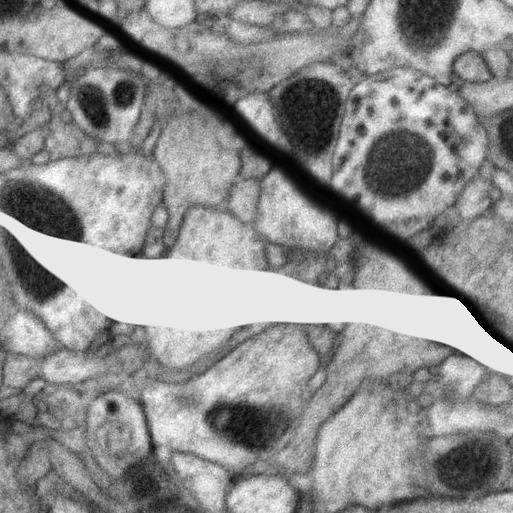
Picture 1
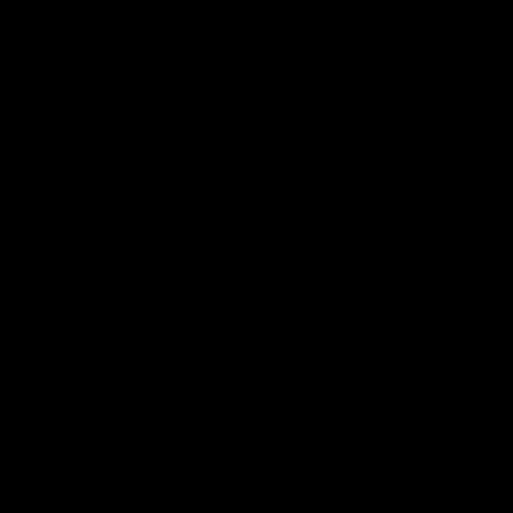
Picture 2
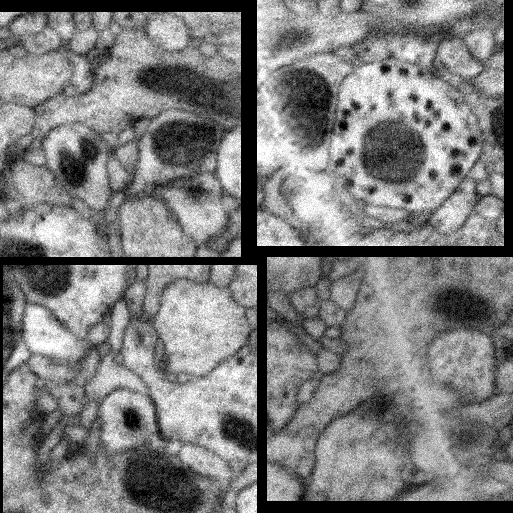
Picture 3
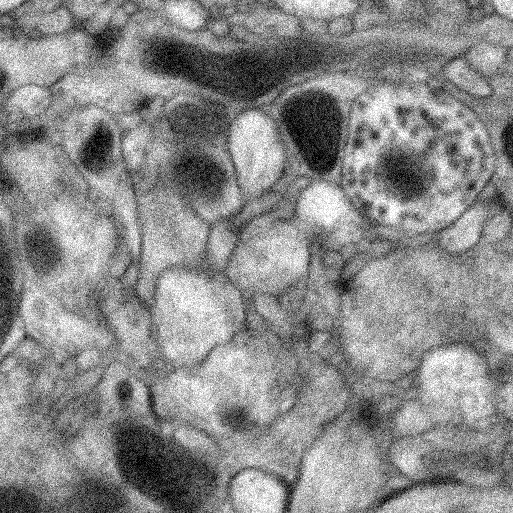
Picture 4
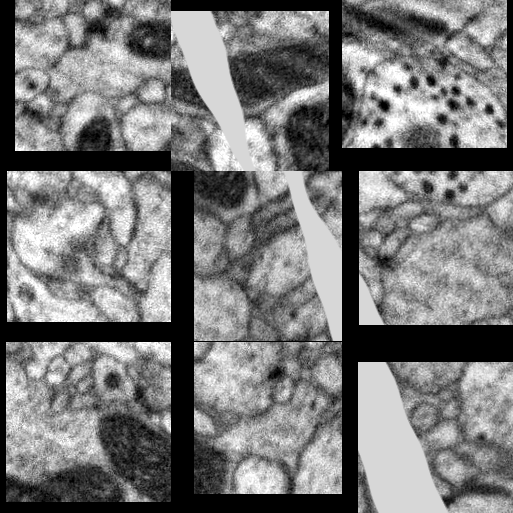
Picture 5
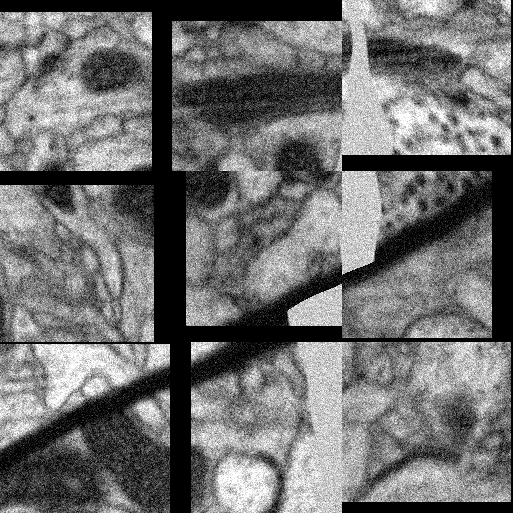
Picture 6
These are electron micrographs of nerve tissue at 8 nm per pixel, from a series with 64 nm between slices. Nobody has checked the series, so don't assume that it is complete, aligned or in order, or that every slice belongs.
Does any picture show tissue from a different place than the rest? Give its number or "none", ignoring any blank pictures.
none

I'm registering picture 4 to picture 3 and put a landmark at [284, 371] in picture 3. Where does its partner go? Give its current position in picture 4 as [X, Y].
[271, 376]

